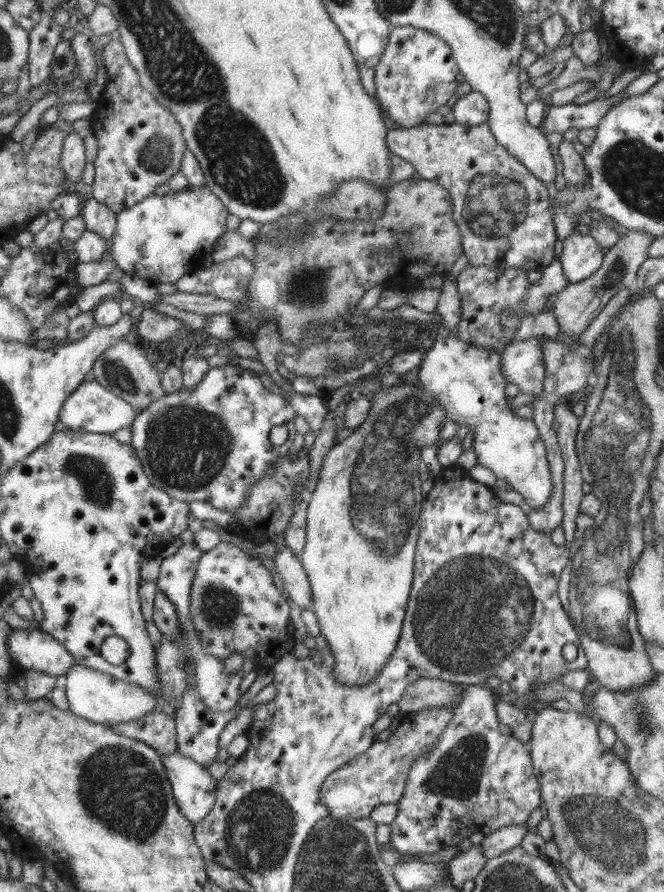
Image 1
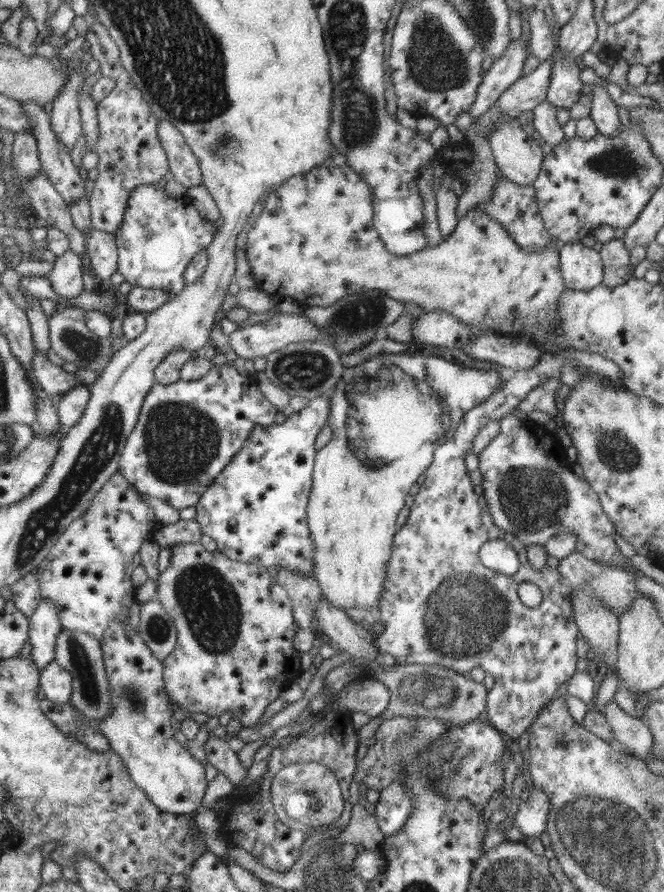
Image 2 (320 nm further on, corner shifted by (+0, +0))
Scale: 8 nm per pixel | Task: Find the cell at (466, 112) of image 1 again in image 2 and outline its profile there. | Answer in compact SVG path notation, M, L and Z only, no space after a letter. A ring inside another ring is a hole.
M514 40L508 44L506 54L496 59L491 69L482 78L482 83L476 89L476 100L469 108L469 113L475 118L481 117L499 99L516 80L523 75L523 66L527 59L526 42Z

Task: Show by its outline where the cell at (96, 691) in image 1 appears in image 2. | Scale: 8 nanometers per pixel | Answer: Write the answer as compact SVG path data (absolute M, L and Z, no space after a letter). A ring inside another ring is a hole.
M56 661L43 666L39 676L39 688L44 692L46 699L58 704L71 700L72 675Z

